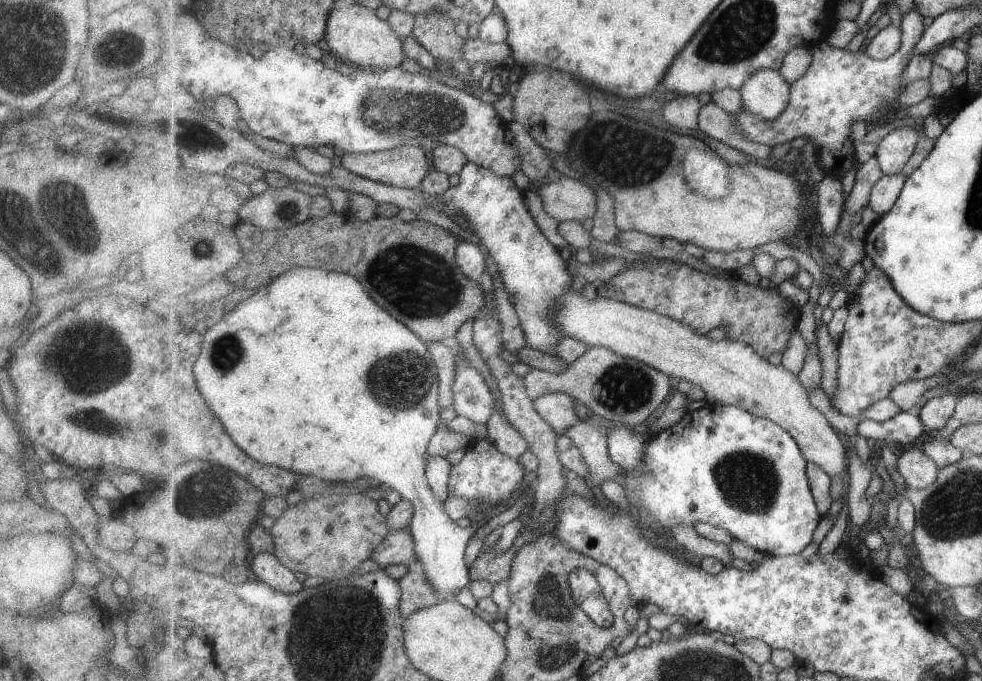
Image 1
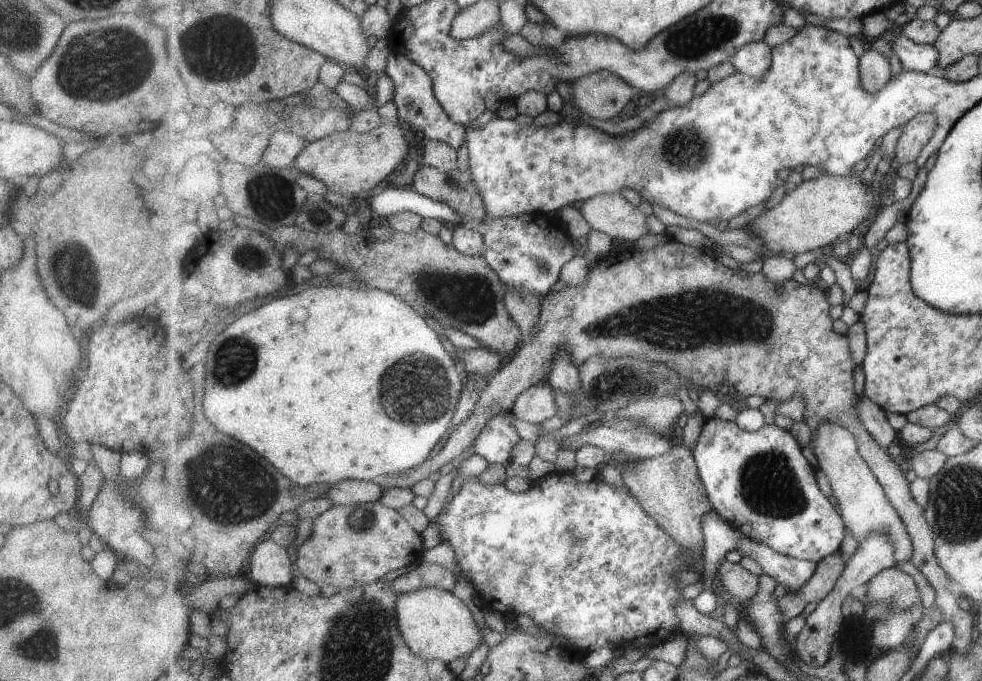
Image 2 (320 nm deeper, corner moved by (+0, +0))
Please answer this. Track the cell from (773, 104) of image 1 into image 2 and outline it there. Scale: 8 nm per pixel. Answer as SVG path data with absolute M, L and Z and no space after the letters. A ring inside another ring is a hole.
M759 41L742 46L732 58L739 71L754 77L762 77L772 65L772 48Z

